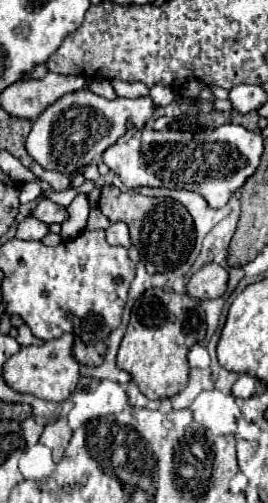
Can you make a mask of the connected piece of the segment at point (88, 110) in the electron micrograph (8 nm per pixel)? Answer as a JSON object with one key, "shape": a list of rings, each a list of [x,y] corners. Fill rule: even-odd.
{"shape":[[[80,89],[62,95],[58,101],[48,105],[34,121],[28,137],[26,151],[28,155],[50,171],[74,173],[80,167],[88,165],[100,157],[110,145],[114,145],[130,127],[142,129],[154,113],[154,103],[150,97],[124,99],[116,97],[112,101],[92,93],[90,89]]]}

